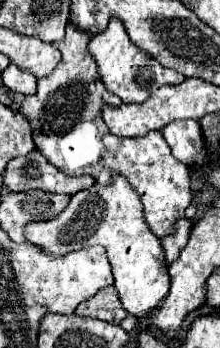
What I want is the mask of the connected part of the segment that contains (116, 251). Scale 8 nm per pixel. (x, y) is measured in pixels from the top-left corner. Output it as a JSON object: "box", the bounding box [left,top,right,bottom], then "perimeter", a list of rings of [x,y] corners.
{"box":[25,175,169,317],"perimeter":[[[113,175],[111,185],[95,183],[75,193],[69,207],[65,207],[57,219],[25,225],[25,241],[41,247],[47,255],[67,255],[69,251],[89,245],[105,247],[123,309],[135,317],[145,317],[169,293],[169,275],[163,267],[161,241],[145,225],[139,195],[121,175]]]}

